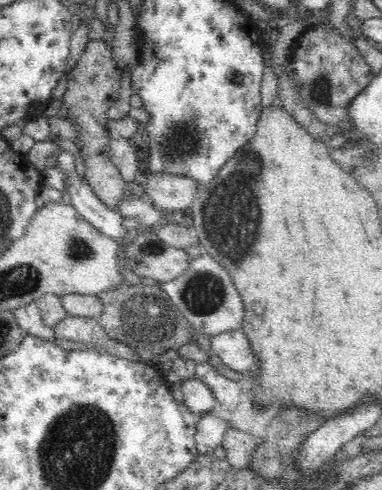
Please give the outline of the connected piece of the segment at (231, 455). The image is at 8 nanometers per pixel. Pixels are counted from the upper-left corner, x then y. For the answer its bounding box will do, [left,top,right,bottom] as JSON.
[222,428,263,469]

